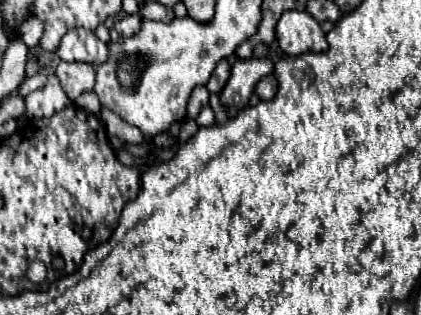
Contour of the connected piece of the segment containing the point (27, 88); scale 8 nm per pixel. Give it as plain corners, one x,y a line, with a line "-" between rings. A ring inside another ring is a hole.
34,74
34,76
28,76
28,78
24,78
22,86
18,88
18,94
20,94
20,96
26,96
26,94
30,94
32,90
42,88
42,84
46,84
46,76
44,76
44,74

